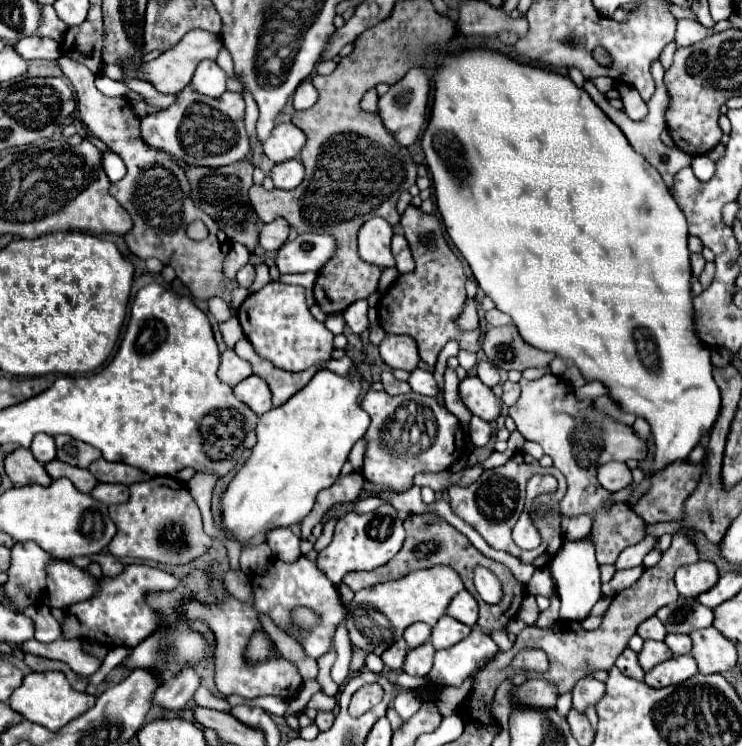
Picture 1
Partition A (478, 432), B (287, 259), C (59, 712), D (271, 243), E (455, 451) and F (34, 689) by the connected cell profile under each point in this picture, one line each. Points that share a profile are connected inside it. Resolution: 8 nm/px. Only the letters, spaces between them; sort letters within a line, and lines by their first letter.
A
B
C F
D
E

